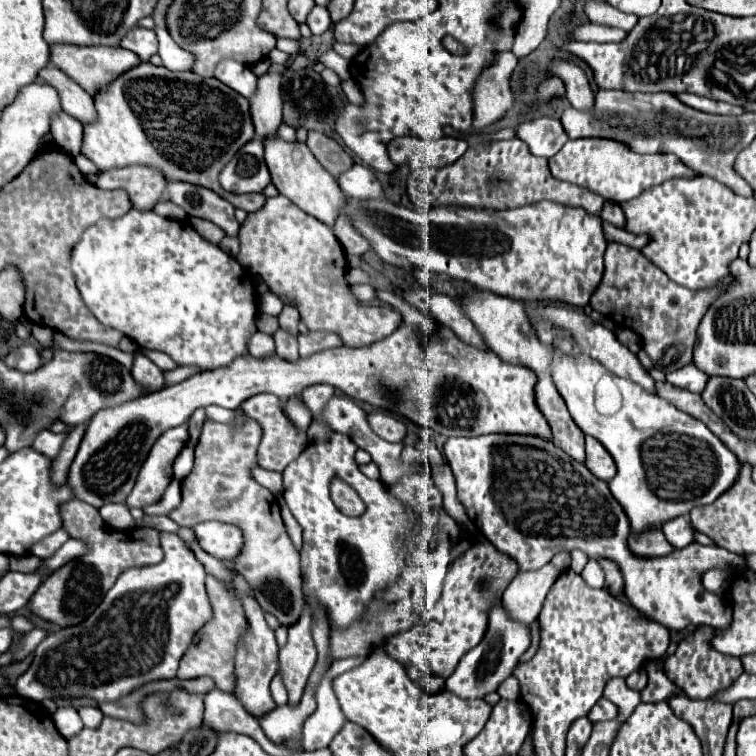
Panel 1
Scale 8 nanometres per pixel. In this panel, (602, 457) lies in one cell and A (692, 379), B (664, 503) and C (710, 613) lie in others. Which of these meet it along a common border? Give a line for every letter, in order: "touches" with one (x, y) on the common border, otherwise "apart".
A: apart
B: touches (608, 453)
C: touches (594, 474)

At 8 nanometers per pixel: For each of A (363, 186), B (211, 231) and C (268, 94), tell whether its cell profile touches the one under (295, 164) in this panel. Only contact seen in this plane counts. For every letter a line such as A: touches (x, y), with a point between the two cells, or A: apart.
A: touches (341, 189)
B: apart
C: touches (269, 137)

